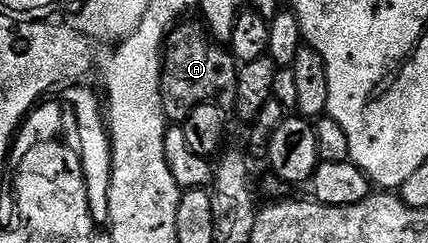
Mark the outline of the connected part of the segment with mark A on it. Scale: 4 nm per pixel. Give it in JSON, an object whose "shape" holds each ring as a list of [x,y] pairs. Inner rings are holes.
{"shape":[[[200,21],[197,22],[174,25],[171,30],[173,35],[167,38],[161,76],[161,102],[165,105],[166,119],[173,124],[184,123],[189,113],[208,102],[218,102],[222,107],[229,108],[237,99],[238,62]]]}

